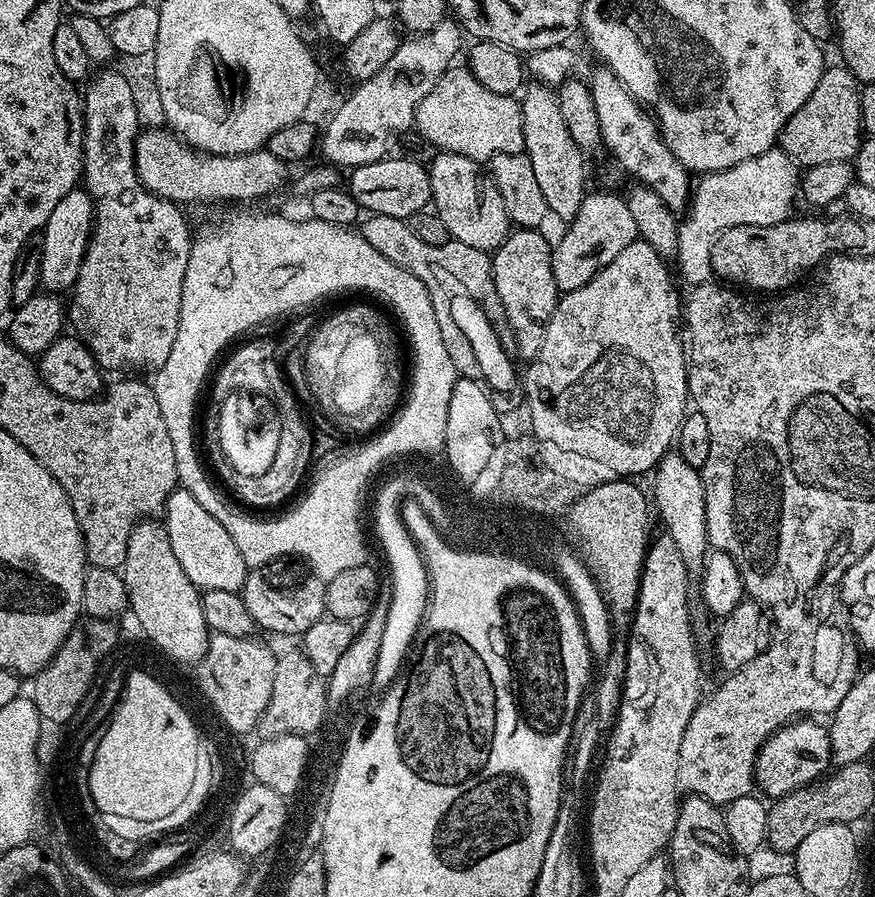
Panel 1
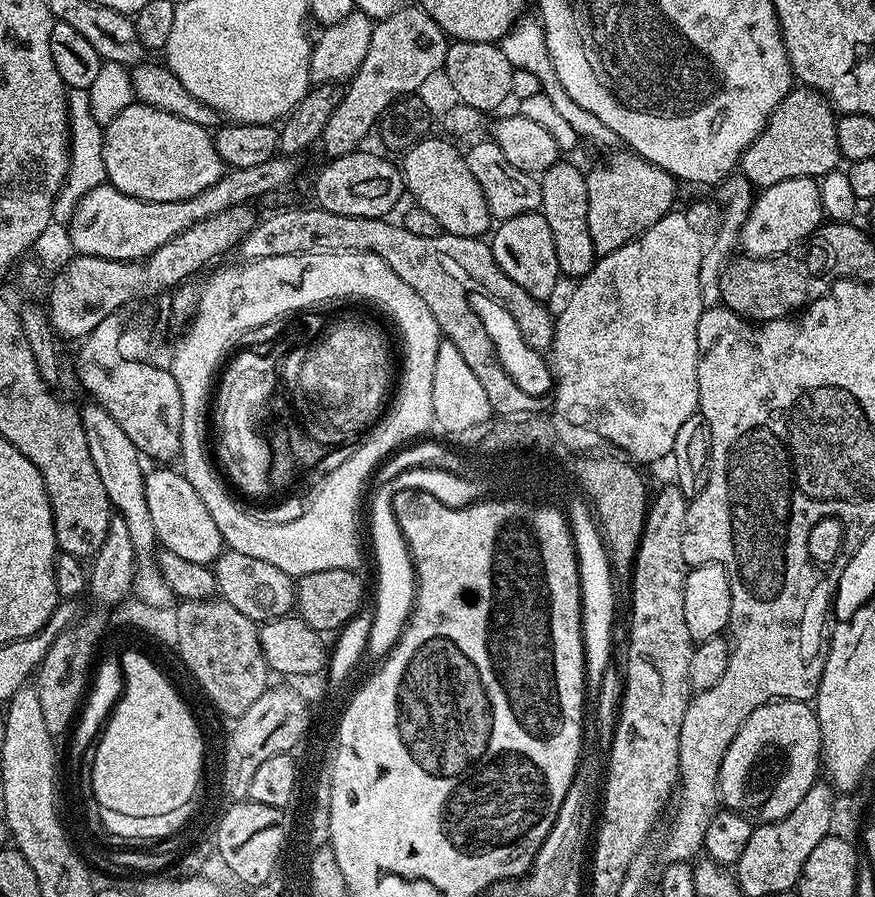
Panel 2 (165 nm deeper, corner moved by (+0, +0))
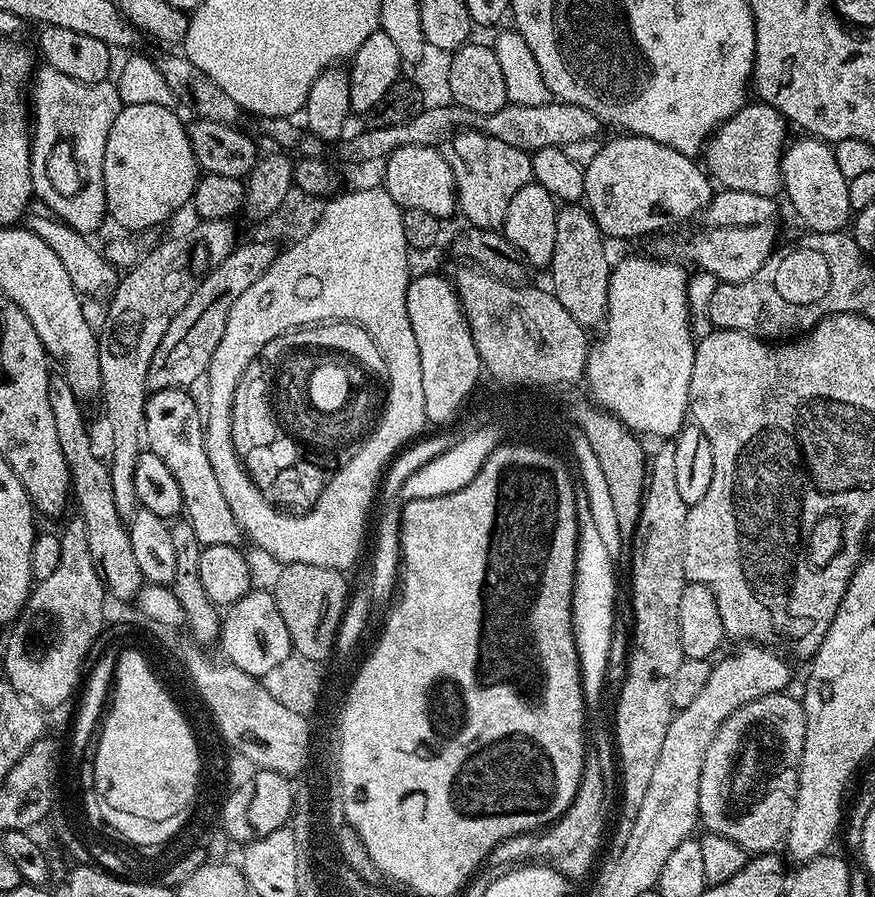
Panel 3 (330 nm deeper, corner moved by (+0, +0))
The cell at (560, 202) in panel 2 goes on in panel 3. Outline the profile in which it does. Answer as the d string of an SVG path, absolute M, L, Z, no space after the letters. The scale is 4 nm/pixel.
M576 202L561 207L556 213L556 221L558 234L554 238L554 258L550 265L550 291L574 317L574 322L578 322L585 330L599 329L608 314L608 287L612 273L608 248L604 245L606 237L587 207Z

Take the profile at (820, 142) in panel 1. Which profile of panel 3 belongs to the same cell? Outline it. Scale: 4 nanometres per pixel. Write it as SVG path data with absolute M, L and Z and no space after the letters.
M745 103L743 108L716 127L702 149L702 160L709 177L721 189L747 190L750 194L775 197L782 188L780 160L784 157L790 125L782 113L774 110L774 106L752 103Z

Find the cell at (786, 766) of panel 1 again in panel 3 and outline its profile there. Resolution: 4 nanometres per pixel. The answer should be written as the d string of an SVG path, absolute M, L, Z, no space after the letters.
M787 691L775 692L736 708L714 734L710 750L702 762L702 782L698 782L700 824L707 831L738 842L749 854L776 852L787 841L790 818L794 818L802 746L806 742L806 714L803 703Z

